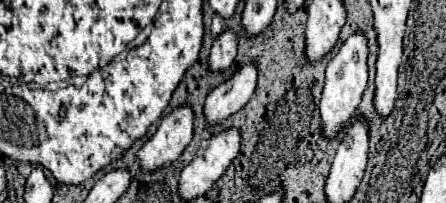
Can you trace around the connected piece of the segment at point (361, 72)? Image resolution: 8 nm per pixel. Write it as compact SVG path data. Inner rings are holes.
M355 30L339 48L339 52L329 60L327 64L327 78L325 78L325 88L321 96L321 120L325 128L325 136L337 136L337 132L349 122L349 118L355 114L357 104L361 102L361 96L367 88L367 36L363 30Z

